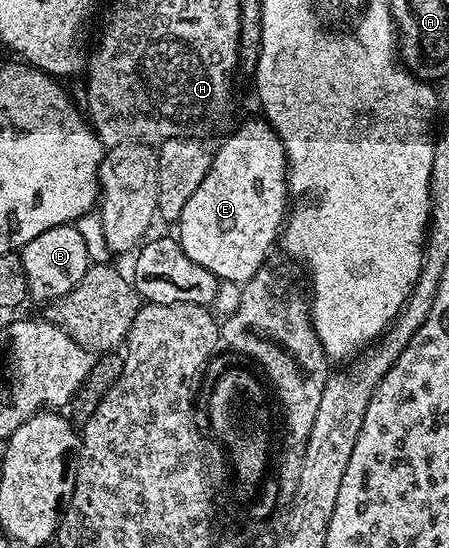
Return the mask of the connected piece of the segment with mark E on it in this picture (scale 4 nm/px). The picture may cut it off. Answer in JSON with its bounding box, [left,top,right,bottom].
[177,120,289,283]

